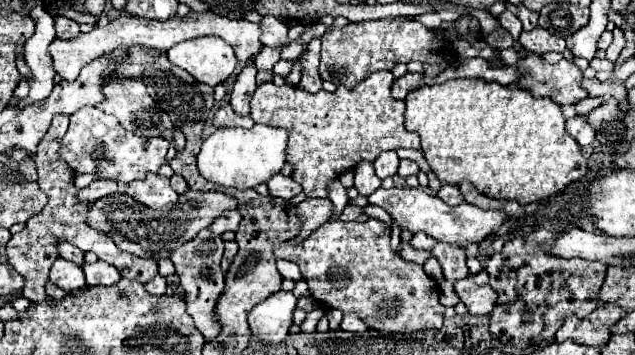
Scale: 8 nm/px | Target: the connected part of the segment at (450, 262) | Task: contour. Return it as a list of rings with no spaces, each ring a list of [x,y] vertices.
[[[437,243],[431,249],[431,253],[441,263],[443,275],[447,281],[465,279],[469,275],[469,269],[465,265],[465,251],[461,247],[449,245],[449,243]]]

